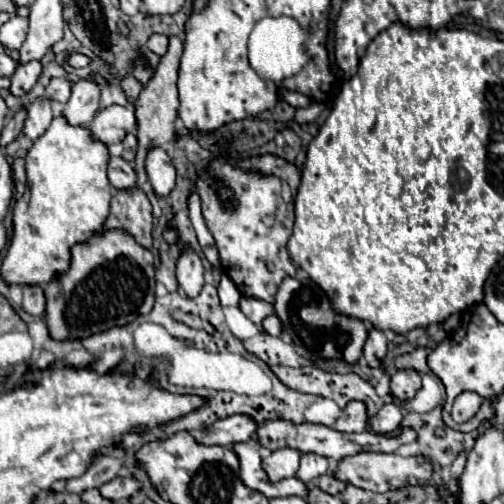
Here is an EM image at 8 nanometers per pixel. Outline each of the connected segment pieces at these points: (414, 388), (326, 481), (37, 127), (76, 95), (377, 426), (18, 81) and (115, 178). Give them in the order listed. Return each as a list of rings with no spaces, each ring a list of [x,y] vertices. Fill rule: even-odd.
[[[398,370],[390,378],[390,390],[398,400],[412,400],[420,390],[420,374],[416,370]]]
[[[324,474],[324,476],[320,476],[320,484],[318,484],[318,488],[324,490],[324,492],[328,492],[328,494],[332,494],[332,496],[338,496],[340,492],[344,492],[346,484],[340,482],[338,478],[334,478],[332,474]]]
[[[36,98],[26,112],[26,122],[22,128],[22,134],[28,136],[30,140],[36,140],[38,136],[42,136],[46,132],[46,128],[52,122],[52,102],[48,102],[48,98]]]
[[[80,80],[72,86],[72,96],[64,104],[62,116],[70,126],[88,126],[98,112],[100,88],[90,80]]]
[[[384,404],[378,410],[378,414],[374,414],[370,418],[370,426],[378,434],[386,434],[386,432],[396,430],[400,426],[400,422],[402,422],[402,412],[396,404]]]
[[[32,60],[32,62],[24,64],[24,66],[18,66],[18,70],[14,72],[14,76],[10,78],[12,80],[10,92],[14,96],[24,96],[38,82],[40,74],[42,74],[42,62],[40,60]]]
[[[110,156],[108,162],[108,180],[114,188],[122,190],[122,188],[132,188],[136,184],[136,172],[134,168],[120,156]]]

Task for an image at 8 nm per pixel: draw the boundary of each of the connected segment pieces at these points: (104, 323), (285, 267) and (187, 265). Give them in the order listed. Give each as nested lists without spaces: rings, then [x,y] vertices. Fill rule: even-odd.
[[[122,230],[94,234],[86,244],[76,244],[72,248],[68,274],[62,274],[56,282],[42,286],[46,294],[44,320],[50,338],[58,342],[84,340],[92,334],[106,332],[112,326],[126,326],[134,322],[140,314],[148,314],[152,310],[154,284],[154,254],[150,250],[142,248]]]
[[[258,156],[258,158],[250,158],[250,160],[220,158],[220,160],[212,162],[210,176],[198,178],[198,182],[196,182],[198,196],[202,200],[202,214],[204,214],[208,230],[216,238],[222,270],[224,270],[224,274],[230,276],[230,280],[236,284],[236,288],[244,296],[272,304],[280,282],[286,276],[296,274],[296,268],[288,256],[288,240],[292,236],[292,226],[294,226],[294,200],[296,200],[298,186],[300,186],[300,174],[298,174],[296,166],[288,164],[286,160],[282,160],[278,156]],[[214,178],[222,178],[222,182],[230,184],[230,188],[234,190],[234,198],[238,202],[234,210],[222,210],[222,206],[214,194]]]
[[[186,248],[176,264],[176,278],[188,298],[196,298],[204,286],[204,268],[198,254]]]

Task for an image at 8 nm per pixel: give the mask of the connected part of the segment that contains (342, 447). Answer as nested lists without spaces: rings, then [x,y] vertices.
[[[266,420],[264,424],[258,426],[258,444],[270,452],[280,450],[280,448],[294,448],[300,450],[302,454],[318,454],[324,458],[334,458],[340,460],[344,456],[352,456],[358,452],[394,452],[400,444],[410,444],[416,440],[416,432],[414,430],[404,430],[398,438],[386,438],[386,436],[378,436],[372,432],[360,432],[360,434],[344,434],[344,432],[336,432],[328,426],[320,426],[320,424],[310,424],[310,422],[302,422],[302,424],[294,424],[290,420]]]

